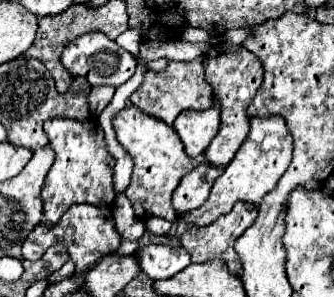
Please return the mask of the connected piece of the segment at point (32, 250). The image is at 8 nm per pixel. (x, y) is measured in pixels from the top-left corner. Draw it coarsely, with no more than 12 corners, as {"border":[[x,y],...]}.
{"border":[[74,205],[56,225],[40,223],[22,257],[68,247],[78,275],[114,253],[120,239],[108,207]]}

